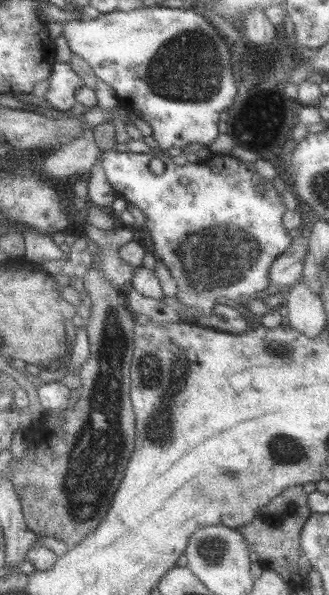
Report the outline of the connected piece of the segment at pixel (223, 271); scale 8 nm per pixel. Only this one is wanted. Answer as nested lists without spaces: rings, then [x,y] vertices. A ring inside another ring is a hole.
[[[114,148],[110,151],[106,151],[104,159],[105,170],[107,171],[113,186],[118,190],[119,196],[125,199],[128,203],[138,204],[148,216],[147,226],[150,229],[150,235],[154,241],[156,254],[171,270],[172,275],[178,284],[179,301],[183,301],[183,303],[187,305],[187,309],[189,309],[189,312],[183,312],[182,319],[185,323],[196,322],[198,325],[202,325],[203,327],[209,327],[209,325],[211,325],[211,317],[213,317],[213,313],[215,313],[215,308],[218,305],[221,305],[223,300],[229,300],[229,302],[235,302],[243,305],[251,302],[252,300],[257,300],[257,298],[259,298],[259,292],[267,291],[271,288],[271,272],[273,265],[276,262],[277,256],[280,256],[280,254],[292,244],[292,237],[289,236],[289,233],[283,226],[282,216],[287,209],[284,203],[284,198],[275,190],[273,180],[265,178],[260,172],[258,172],[253,162],[239,160],[239,158],[225,153],[215,153],[213,157],[205,159],[199,164],[188,163],[182,166],[181,164],[177,164],[177,162],[173,160],[173,155],[169,154],[168,150],[163,150],[163,148],[153,148],[148,153],[137,153],[131,151],[120,152]],[[155,158],[160,158],[165,162],[165,164],[167,164],[167,170],[161,175],[151,172],[151,160],[155,160]],[[259,186],[264,186],[266,191],[261,191]],[[197,311],[203,311],[201,317],[195,316]]]

